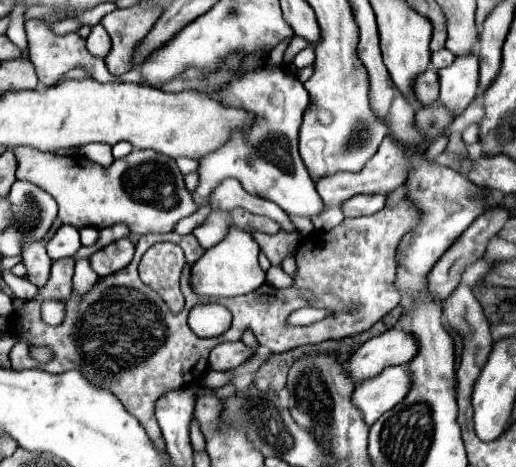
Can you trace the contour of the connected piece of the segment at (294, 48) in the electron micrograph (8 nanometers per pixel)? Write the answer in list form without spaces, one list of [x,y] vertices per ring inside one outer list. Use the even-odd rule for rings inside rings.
[[[295,35],[295,37],[291,39],[291,43],[289,43],[289,47],[287,47],[287,51],[285,51],[285,57],[283,57],[283,61],[285,61],[285,65],[289,65],[289,63],[293,61],[293,57],[295,57],[295,55],[297,55],[297,53],[299,53],[301,49],[305,49],[305,47],[311,47],[311,43]]]

